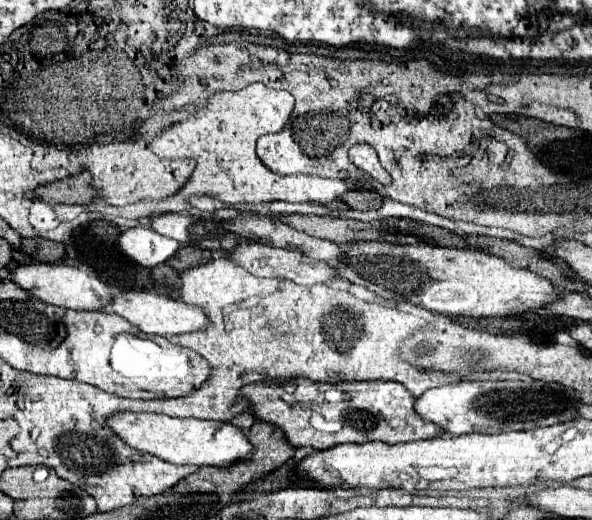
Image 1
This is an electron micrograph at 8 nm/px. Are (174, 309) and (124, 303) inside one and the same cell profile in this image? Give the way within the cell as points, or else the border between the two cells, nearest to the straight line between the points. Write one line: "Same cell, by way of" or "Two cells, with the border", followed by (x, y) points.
Same cell, by way of (149, 307)

